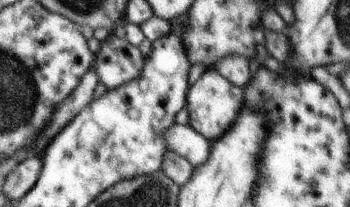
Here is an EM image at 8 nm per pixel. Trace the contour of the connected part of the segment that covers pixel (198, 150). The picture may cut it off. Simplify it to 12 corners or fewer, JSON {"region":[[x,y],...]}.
{"region":[[190,125],[164,132],[169,150],[193,167],[210,156],[211,142]]}

